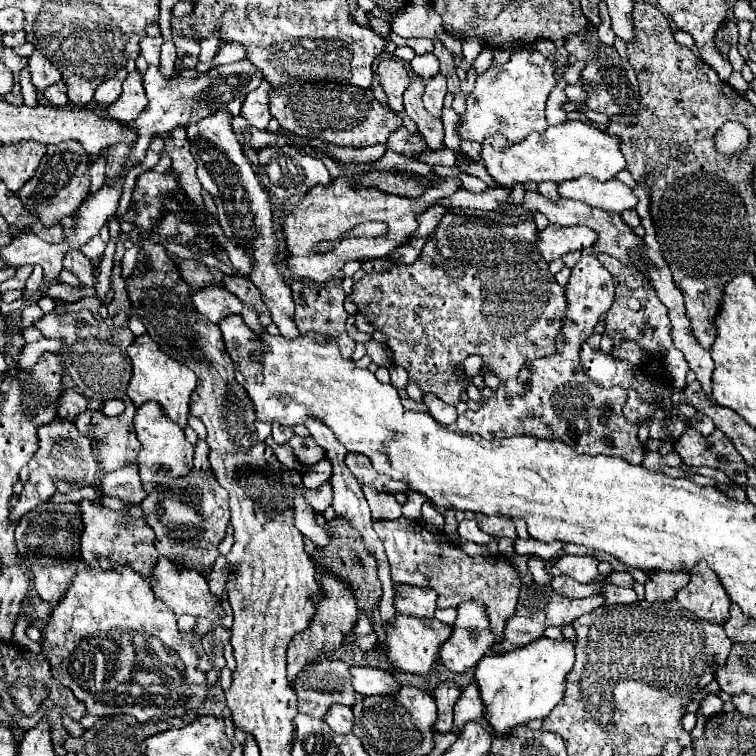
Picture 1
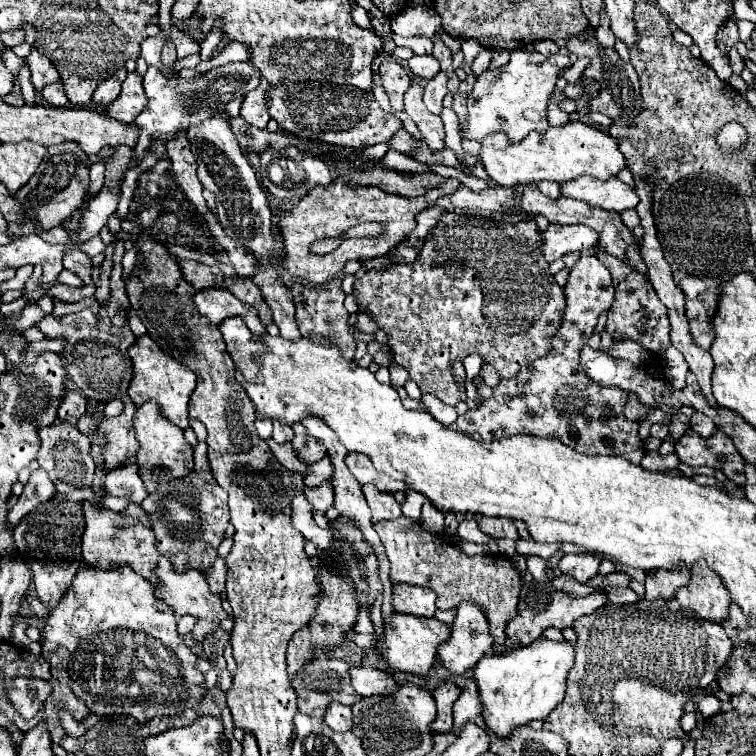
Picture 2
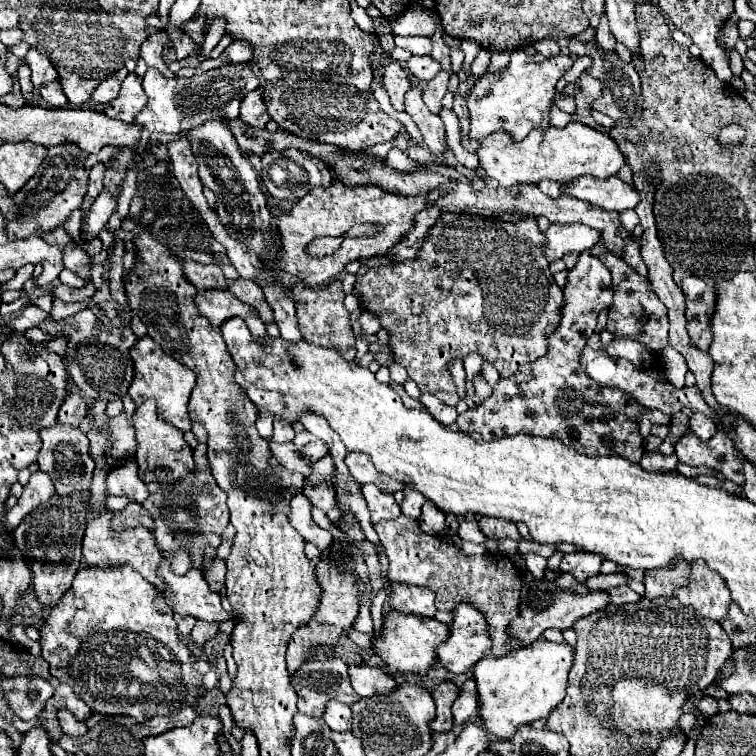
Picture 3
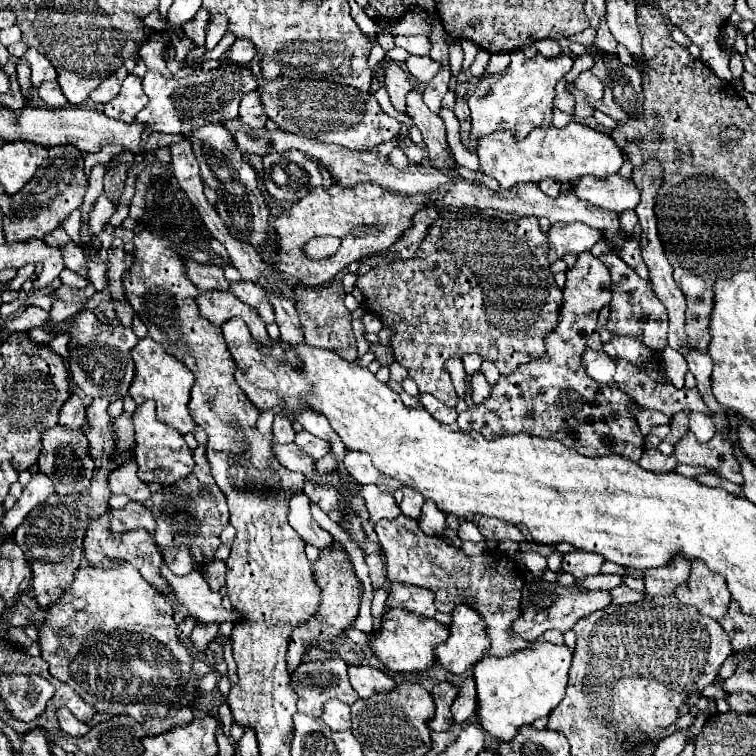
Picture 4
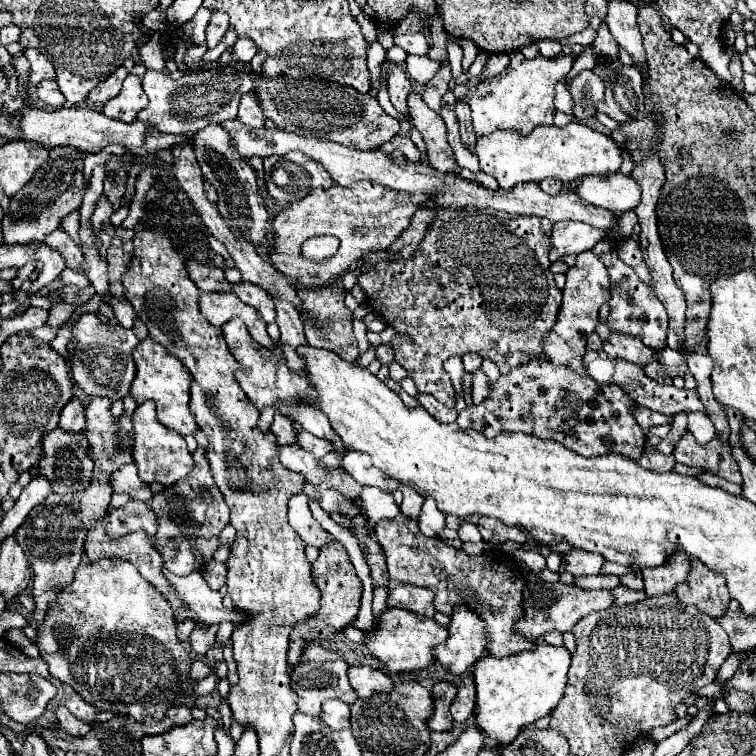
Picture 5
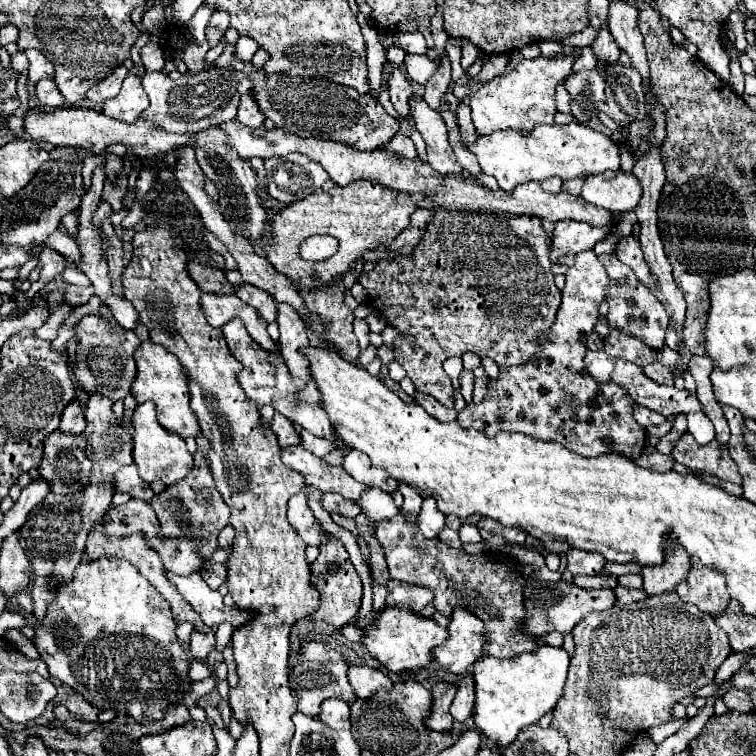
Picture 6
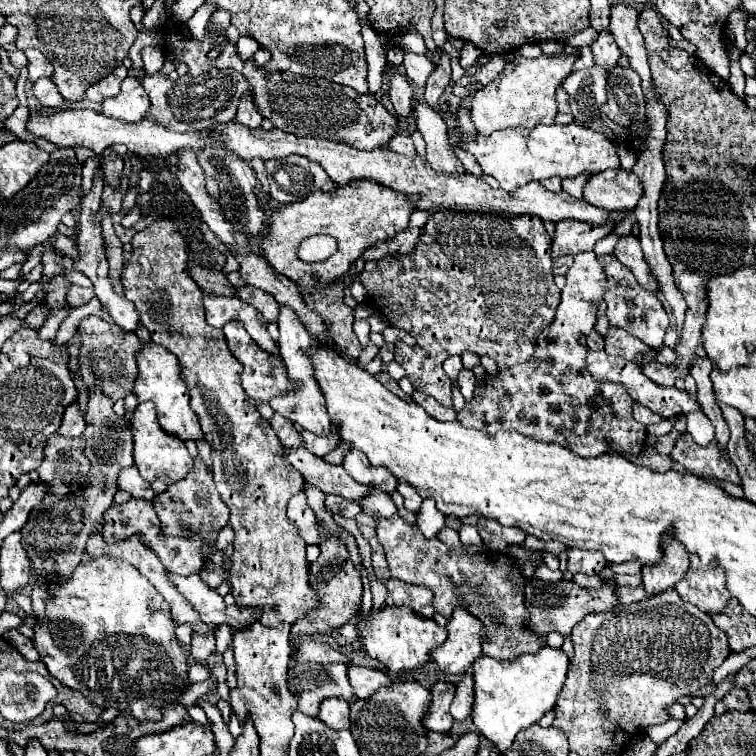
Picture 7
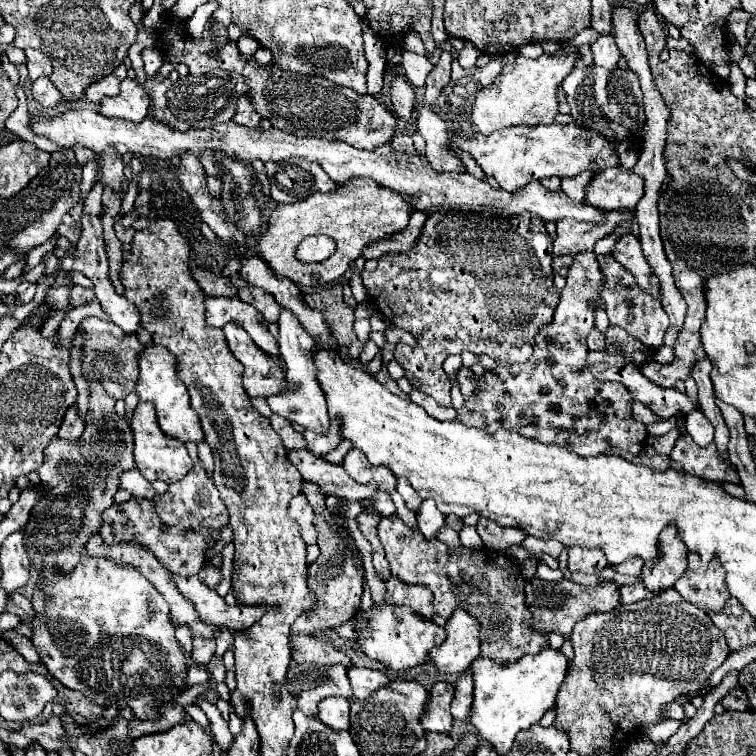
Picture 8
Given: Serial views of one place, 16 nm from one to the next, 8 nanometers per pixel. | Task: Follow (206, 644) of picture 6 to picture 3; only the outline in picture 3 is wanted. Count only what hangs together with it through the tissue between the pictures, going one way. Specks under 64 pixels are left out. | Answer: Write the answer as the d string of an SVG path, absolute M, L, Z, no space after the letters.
M197 620L194 630L192 630L192 634L190 634L190 638L192 638L194 646L198 646L198 648L202 648L202 650L204 650L204 644L206 644L212 636L216 636L218 626L219 624L215 622Z

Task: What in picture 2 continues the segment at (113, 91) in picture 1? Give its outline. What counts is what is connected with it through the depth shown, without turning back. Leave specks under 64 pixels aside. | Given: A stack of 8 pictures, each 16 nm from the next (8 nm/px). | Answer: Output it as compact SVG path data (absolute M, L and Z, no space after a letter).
M122 68L120 72L116 72L112 78L108 78L108 80L104 80L96 90L94 90L94 94L92 94L92 100L96 102L96 104L110 104L112 100L116 100L116 96L120 94L120 86L122 86L122 82L124 82L124 78L126 78L126 68Z

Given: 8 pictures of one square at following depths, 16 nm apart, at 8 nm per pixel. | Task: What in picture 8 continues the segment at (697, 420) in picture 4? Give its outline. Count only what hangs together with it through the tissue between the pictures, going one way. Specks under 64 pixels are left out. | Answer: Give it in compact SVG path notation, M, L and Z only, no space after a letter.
M694 410L686 416L686 434L690 434L698 446L708 446L714 438L714 428L700 410Z

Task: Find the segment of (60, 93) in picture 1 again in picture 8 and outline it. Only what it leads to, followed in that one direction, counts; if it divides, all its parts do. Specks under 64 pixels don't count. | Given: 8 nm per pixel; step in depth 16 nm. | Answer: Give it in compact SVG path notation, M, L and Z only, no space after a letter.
M40 76L38 80L34 80L32 82L32 86L30 86L30 90L32 90L32 98L38 102L38 104L42 104L42 106L46 106L46 108L54 108L54 106L58 106L60 104L60 92L56 90L56 86L46 78L46 76Z

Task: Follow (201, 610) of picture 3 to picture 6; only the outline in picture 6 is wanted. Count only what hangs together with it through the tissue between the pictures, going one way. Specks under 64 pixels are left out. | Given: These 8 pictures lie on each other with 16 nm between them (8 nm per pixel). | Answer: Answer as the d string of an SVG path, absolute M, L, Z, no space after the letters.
M166 572L168 580L178 588L178 592L184 596L186 602L200 614L202 622L208 626L228 622L234 628L240 628L256 618L256 612L246 612L236 606L230 606L226 610L222 596L216 590L210 590L208 584L200 578L200 574L190 576L176 576L172 572Z

